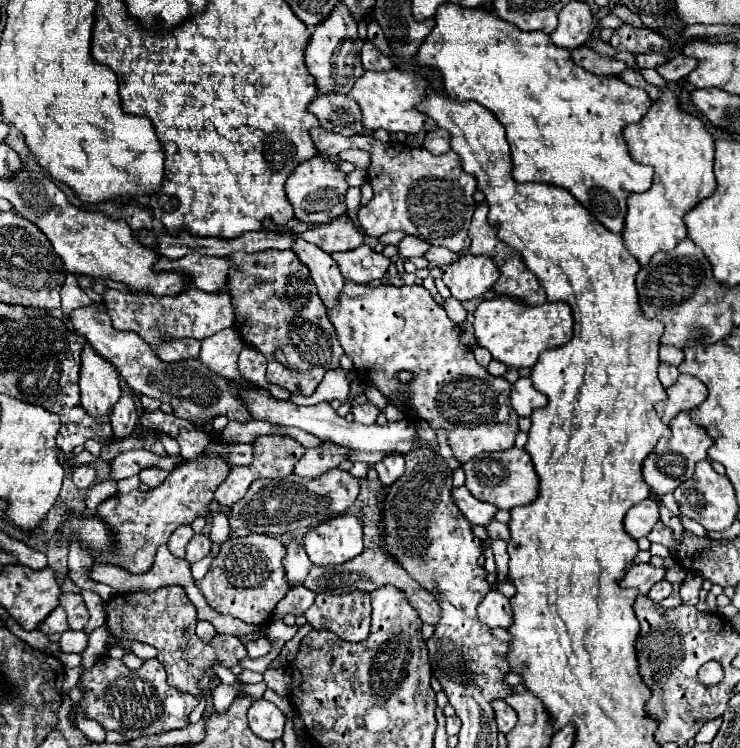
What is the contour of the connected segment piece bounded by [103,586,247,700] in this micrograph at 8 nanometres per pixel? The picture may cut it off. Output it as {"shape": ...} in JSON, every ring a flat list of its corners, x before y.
{"shape":[[163,586,157,590,139,590,129,594,117,594,103,602,107,614,109,634,117,640,137,640,157,648,157,660,167,670,167,682,181,692,193,694,197,700,201,698,199,680,211,670,215,664,225,668,237,666,245,656,245,644,227,634,215,634,209,642,203,642,195,634,195,616,197,610,185,594,183,586]]}

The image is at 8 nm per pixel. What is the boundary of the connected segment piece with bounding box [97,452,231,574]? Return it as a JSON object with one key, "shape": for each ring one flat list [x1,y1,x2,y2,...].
{"shape":[[203,452,193,460,185,460,161,486,153,490,133,490,129,494,115,494,103,500,97,506,97,512,115,528,115,550,109,552,109,556,99,556,97,562,109,562,133,574,145,574,153,564,157,548,167,544,177,526,191,524,197,516,207,514,207,504,213,500,217,486,229,476,229,472,231,464,227,456,219,452]]}

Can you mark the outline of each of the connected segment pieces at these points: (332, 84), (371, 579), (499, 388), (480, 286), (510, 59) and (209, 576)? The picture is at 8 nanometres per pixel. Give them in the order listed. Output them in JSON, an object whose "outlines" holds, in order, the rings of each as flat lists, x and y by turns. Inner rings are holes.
{"outlines":[[[339,2,333,6,333,12,313,28,313,34,305,48,305,64,309,74,315,76,319,92,349,92,355,80,365,72,361,64,361,46,363,40,357,36,357,22,349,8]],[[363,550,357,558,345,562,345,564,339,564,337,568,317,568,317,566,313,566,303,586,311,588,315,592,323,592,323,594,349,594,349,592,371,594,379,586,395,586,407,596,409,604,417,610,417,614,421,616,423,622,437,624,437,620,439,620,439,606,433,600,431,592,425,592,425,588,421,588,391,556,387,556,381,550]],[[347,280,339,296,339,306,327,314,337,330,339,344,343,346,345,354,353,360,359,380,367,386,377,388,387,398,405,392,405,408,409,420,425,420,433,430,445,430,447,442,461,464,469,462,473,456,481,452,513,448,515,436,519,432,519,416,513,412,509,404,511,384,503,376,491,376,489,370,475,360,471,348,459,340,459,326,453,320,449,320,445,308,433,300,431,292,425,286,413,284,397,288,381,284,377,288,369,288],[401,370,413,374,411,382,401,384,401,380,397,378]],[[461,254,459,262,443,266,441,280,457,300,483,296,499,278,499,268,491,258]],[[441,4,437,8,437,14,435,14,435,28,431,30,431,34,425,38,425,42,419,46,417,54,413,56,413,60,419,64,419,66,429,66,429,68,435,68,443,74,443,86,445,86,445,92,449,94,451,100,457,100,457,102,477,102,481,106,485,106,487,110,491,110,497,120,505,126,507,130,507,142,511,146,511,160,513,160,513,178,517,182,547,182,547,184,555,184,555,186,561,186,565,190,569,190,607,230,611,232,621,232,623,230,623,224,625,224,625,214,627,214,627,194,631,192,645,192,649,186,651,186,651,178,653,178,653,168,649,166,643,166,643,164,637,164,631,160,629,156,629,150,627,150,627,142,623,138,623,130,625,126,633,124,633,122,641,122,641,118,647,114,649,106,651,106,651,100,647,96,645,90,641,88,633,88,629,84,625,84,619,76,597,76,597,74,591,74,587,70,583,70,581,66,577,66,573,60,571,60,571,54,569,50,565,48,559,48,551,42,551,38,543,32,525,32,525,30,519,30,519,28,513,28,513,24,501,20,493,10,485,10,485,8,463,8,459,4]],[[249,534,245,538,229,538,227,542,223,542,221,546,221,552,219,556,213,560,209,572,205,574,203,580,195,582,197,588,203,592,207,604,217,610,219,614,229,614,229,616,235,616,243,622,249,622,249,624,267,624,269,618,271,618,271,612,275,608,275,604,287,594,289,590,289,584,285,580,285,570,283,570,283,556,285,556,285,546,267,536,267,534]]]}

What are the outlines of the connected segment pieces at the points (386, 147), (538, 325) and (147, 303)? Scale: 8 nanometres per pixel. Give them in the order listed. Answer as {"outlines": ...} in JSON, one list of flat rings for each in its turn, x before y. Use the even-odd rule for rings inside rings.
{"outlines":[[[361,134,349,136,349,140,353,148,361,148,371,154,367,180,373,186,375,202,371,198,371,202,357,214,359,226,367,236,379,238,385,232,403,230,431,246,443,246,457,254,469,248,471,240,467,236,467,228,475,210,473,192,477,188,477,178,461,168,457,152,449,150,443,156,433,156,425,148,409,148,401,142,379,142]],[[497,296,483,300,473,312,477,344,487,348,495,360,505,362,509,368,533,368,539,354,549,348,563,346,573,336,573,312,567,302,545,302,539,306,523,304,511,296]],[[227,286,217,294,189,288,187,292,181,292,177,296,155,296,151,292,123,294,119,290,107,290,103,302,107,306,107,314,113,320,115,330,129,330,139,334,153,350,157,350,165,342,165,338,205,340,225,328,231,328,235,322]]]}

